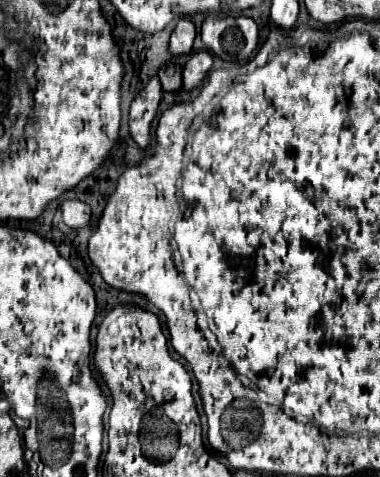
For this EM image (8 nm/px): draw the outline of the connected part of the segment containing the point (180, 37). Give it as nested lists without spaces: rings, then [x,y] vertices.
[[[181,19],[175,27],[175,31],[171,33],[171,45],[169,51],[171,55],[187,55],[193,49],[193,41],[195,41],[195,25],[191,19]]]

